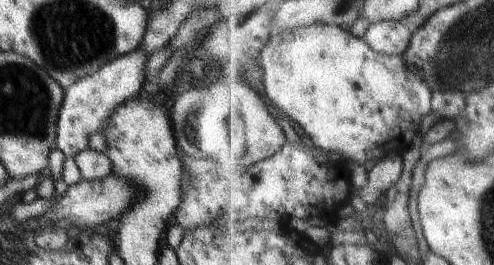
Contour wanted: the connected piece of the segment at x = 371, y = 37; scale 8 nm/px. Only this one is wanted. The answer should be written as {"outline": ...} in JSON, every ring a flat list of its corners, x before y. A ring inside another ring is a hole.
{"outline":[[403,21,373,23,366,32,366,40,372,48,389,55,404,55,410,48,414,33]]}

